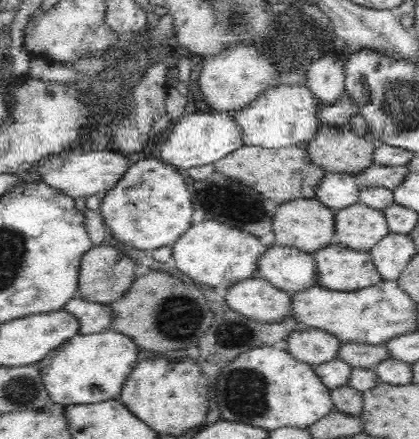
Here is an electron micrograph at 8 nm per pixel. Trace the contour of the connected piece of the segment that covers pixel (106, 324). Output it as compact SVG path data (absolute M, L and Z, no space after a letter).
M80 296L73 298L64 307L81 320L80 333L101 333L111 329L115 323L114 309L110 304L101 304L84 300Z

